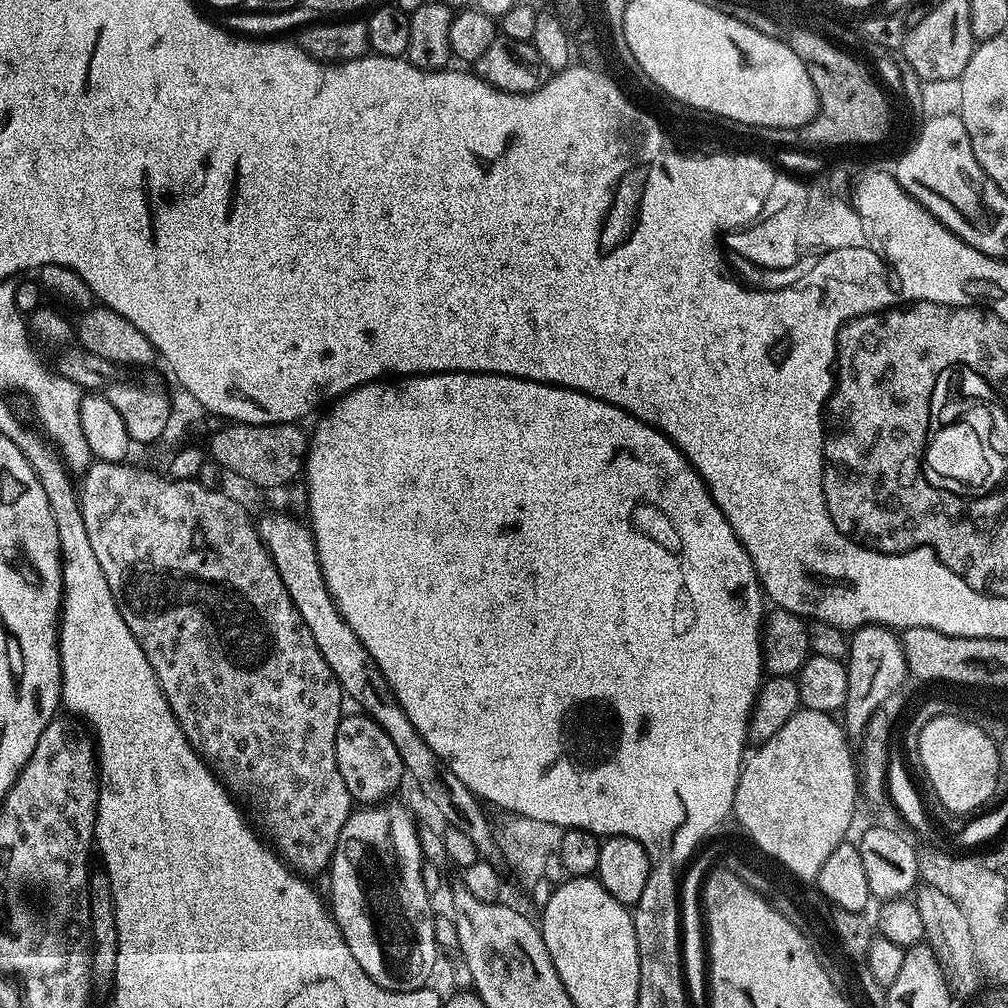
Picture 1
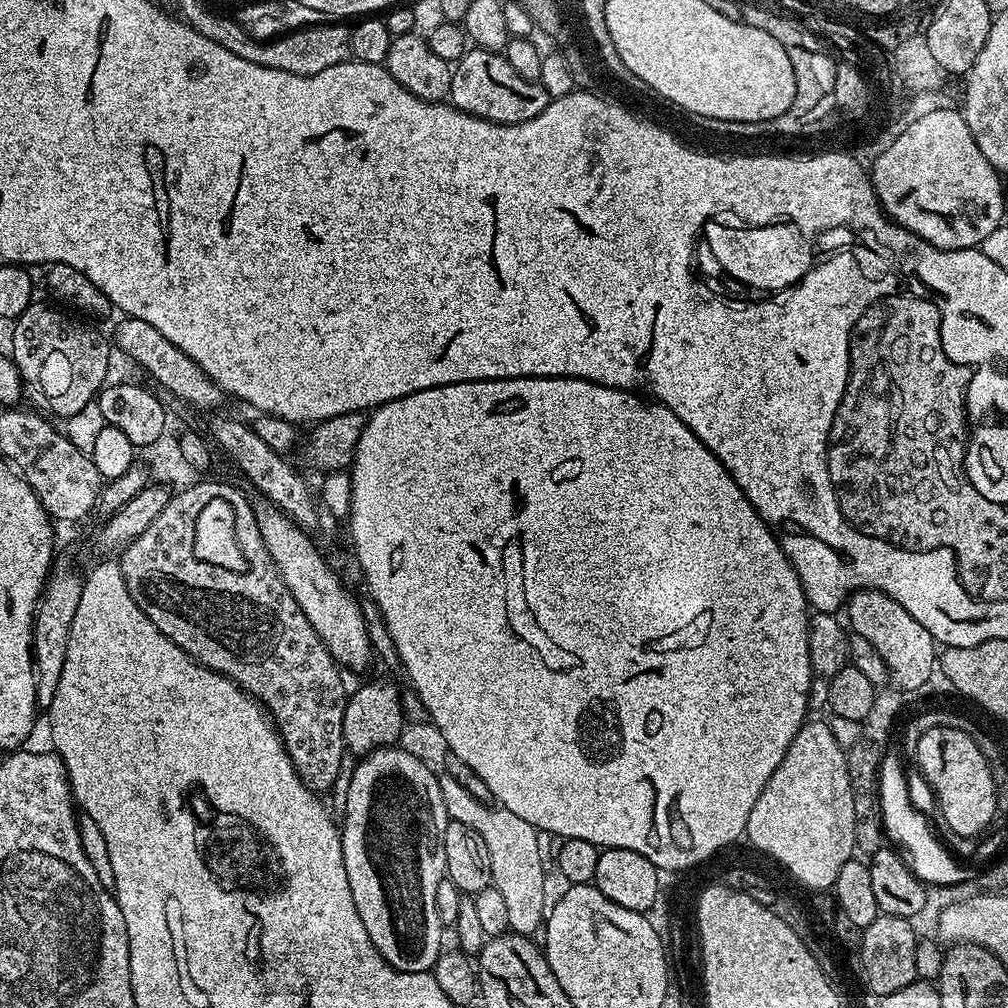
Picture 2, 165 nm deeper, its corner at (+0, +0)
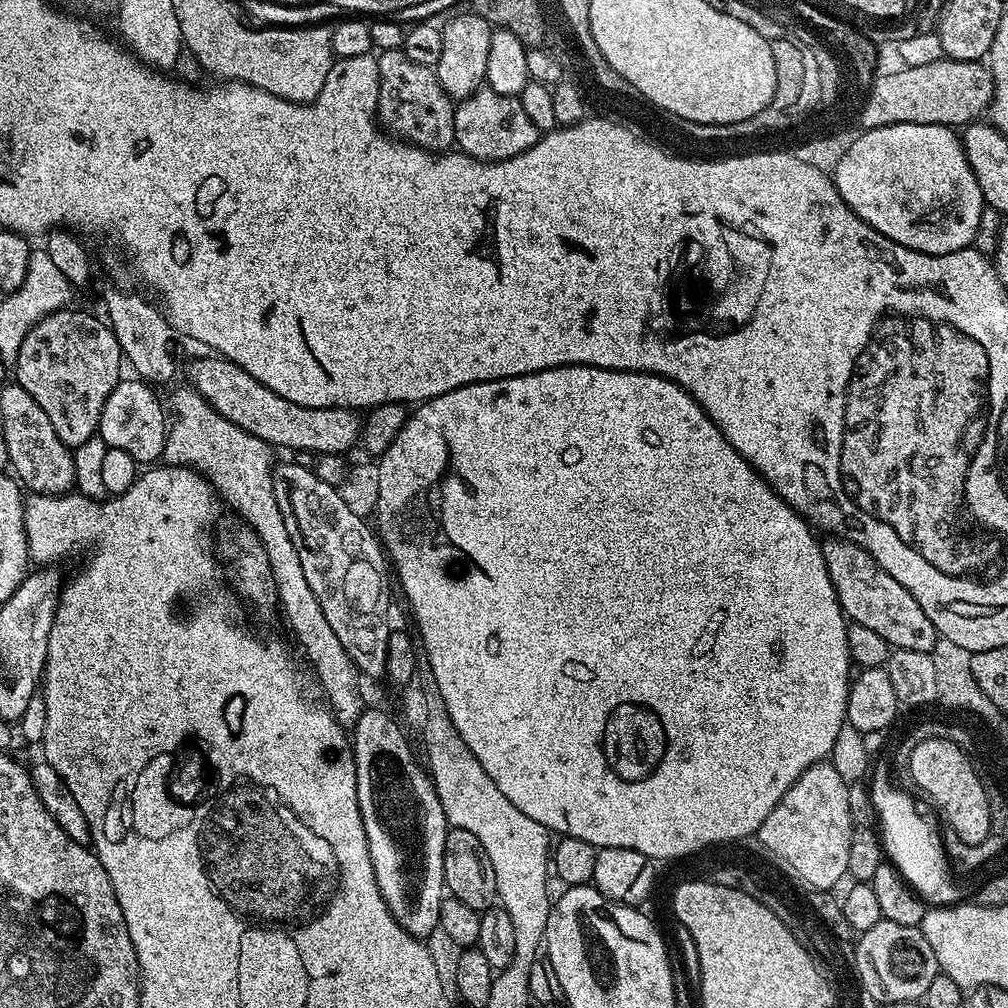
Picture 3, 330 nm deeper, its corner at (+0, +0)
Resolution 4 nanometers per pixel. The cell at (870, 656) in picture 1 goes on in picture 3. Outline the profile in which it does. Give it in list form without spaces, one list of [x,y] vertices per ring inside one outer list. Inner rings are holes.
[[[828,538],[823,541],[822,547],[830,582],[834,582],[838,602],[849,621],[869,627],[887,640],[889,647],[934,651],[940,639],[939,632],[930,618],[926,618],[926,610],[918,606],[914,594],[910,594],[902,582],[890,578],[890,574],[886,574],[886,570],[882,570],[882,566],[878,566],[878,562],[874,562],[874,558],[870,558],[870,554],[854,542]]]

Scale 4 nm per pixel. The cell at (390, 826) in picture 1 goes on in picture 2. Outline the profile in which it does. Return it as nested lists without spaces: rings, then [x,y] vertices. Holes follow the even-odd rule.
[[[399,746],[378,747],[357,763],[342,817],[340,841],[342,862],[346,862],[346,882],[350,884],[358,918],[362,918],[366,934],[370,934],[370,942],[374,942],[378,954],[392,968],[403,972],[431,970],[442,951],[440,943],[445,932],[434,906],[438,882],[446,878],[442,838],[449,821],[438,777]]]

